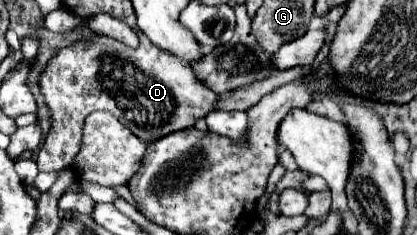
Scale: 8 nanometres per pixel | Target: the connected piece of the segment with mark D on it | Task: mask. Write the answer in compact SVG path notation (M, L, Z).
M140 30L138 38L138 48L130 48L110 36L96 34L96 38L78 40L54 52L38 80L50 110L50 132L36 160L40 172L62 170L72 164L80 148L84 118L94 110L112 112L144 142L190 128L196 118L214 110L218 94L198 82L190 64L182 64L174 54L150 44Z

